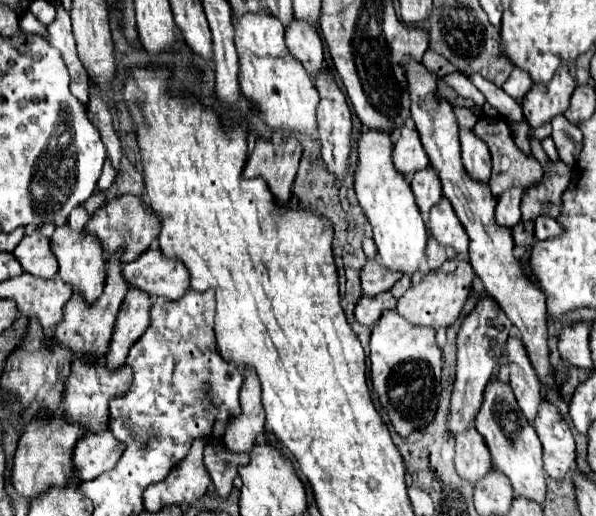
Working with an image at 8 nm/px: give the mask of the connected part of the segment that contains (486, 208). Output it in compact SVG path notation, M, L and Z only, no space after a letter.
M407 62L407 80L411 82L411 116L415 120L419 138L423 148L431 160L433 170L439 174L443 184L443 196L451 202L457 218L461 220L467 236L469 236L469 260L475 274L483 280L485 292L497 300L503 308L511 324L517 328L527 354L537 370L539 380L551 372L549 362L549 328L547 328L547 312L545 312L545 294L531 282L529 276L523 274L519 260L513 256L513 236L511 230L503 230L495 226L495 196L487 186L479 186L479 182L471 182L461 164L461 148L459 148L459 126L453 116L453 108L447 100L437 94L437 76L429 72L423 64Z

